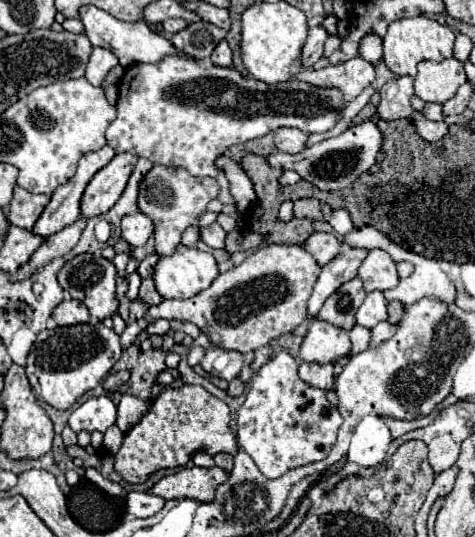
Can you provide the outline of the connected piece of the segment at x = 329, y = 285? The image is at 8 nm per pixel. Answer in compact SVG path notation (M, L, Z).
M345 247L333 261L329 261L323 269L321 269L321 275L315 283L315 289L313 289L313 295L309 299L309 305L307 305L307 311L309 315L317 315L323 301L333 293L337 291L343 283L347 283L349 279L353 279L357 275L357 269L361 265L361 261L365 259L369 251L367 249L353 249L353 247Z

